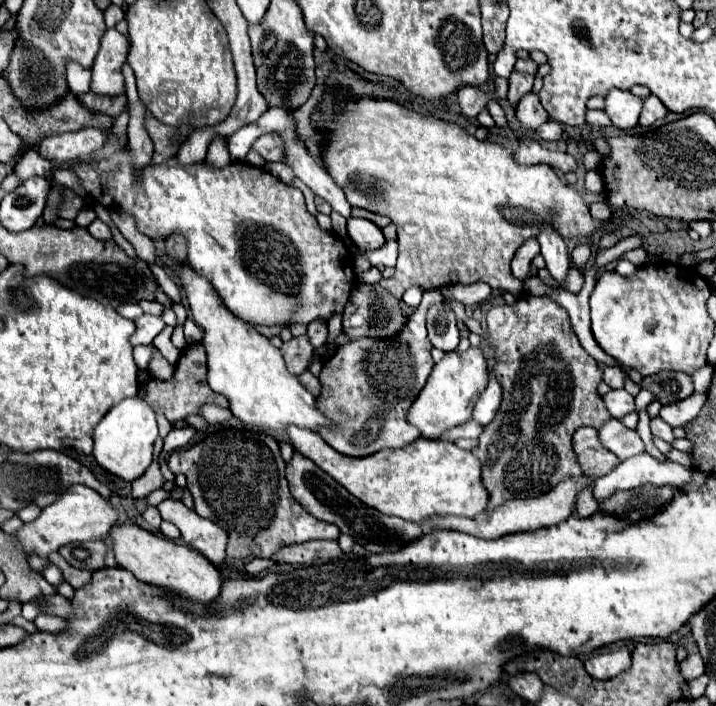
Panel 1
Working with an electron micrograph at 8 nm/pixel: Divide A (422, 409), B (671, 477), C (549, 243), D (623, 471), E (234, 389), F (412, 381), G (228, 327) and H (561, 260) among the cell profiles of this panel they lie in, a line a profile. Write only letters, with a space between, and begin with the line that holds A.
A
B D
C H
E G
F

